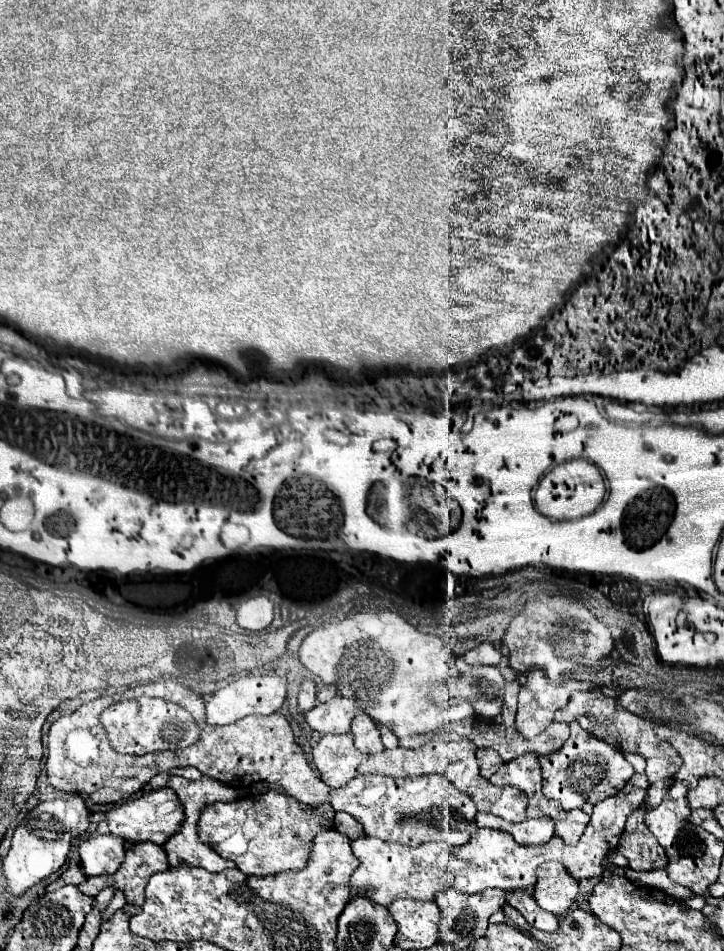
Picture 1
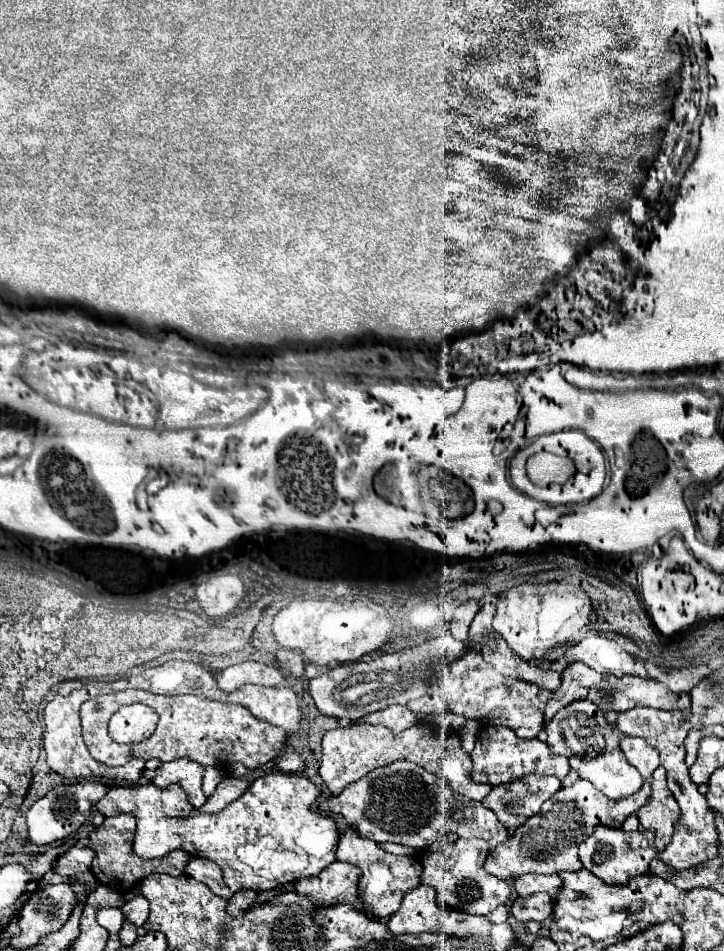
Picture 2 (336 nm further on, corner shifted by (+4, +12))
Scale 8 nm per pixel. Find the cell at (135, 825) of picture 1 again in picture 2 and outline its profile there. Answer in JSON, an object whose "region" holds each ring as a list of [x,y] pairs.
{"region":[[[271,773],[257,777],[249,787],[245,797],[239,797],[231,805],[227,805],[221,813],[201,813],[193,805],[189,805],[187,793],[177,785],[169,785],[167,789],[159,789],[153,783],[147,785],[133,785],[133,787],[111,787],[105,797],[95,803],[95,809],[105,815],[121,815],[131,813],[137,819],[137,833],[133,841],[133,851],[139,857],[155,859],[163,857],[175,849],[183,849],[195,857],[205,857],[215,861],[225,875],[225,885],[237,891],[271,891],[279,885],[293,883],[303,877],[315,877],[327,865],[335,861],[335,849],[339,843],[339,831],[331,817],[323,817],[313,811],[313,803],[319,797],[317,785],[313,785],[307,777],[301,775],[285,775],[285,773]]]}

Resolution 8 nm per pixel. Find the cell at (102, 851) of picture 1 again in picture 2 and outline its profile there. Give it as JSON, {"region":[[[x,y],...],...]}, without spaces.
{"region":[[[71,847],[63,857],[59,857],[55,873],[71,877],[75,873],[89,871],[93,857],[95,857],[95,851],[89,847]]]}

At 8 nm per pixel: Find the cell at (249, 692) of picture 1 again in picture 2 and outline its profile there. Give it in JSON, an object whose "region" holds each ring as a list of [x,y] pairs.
{"region":[[[245,661],[233,667],[223,669],[217,675],[217,685],[225,691],[231,693],[247,683],[253,685],[263,685],[263,687],[275,687],[281,683],[281,671],[273,665],[257,663],[257,661]]]}

